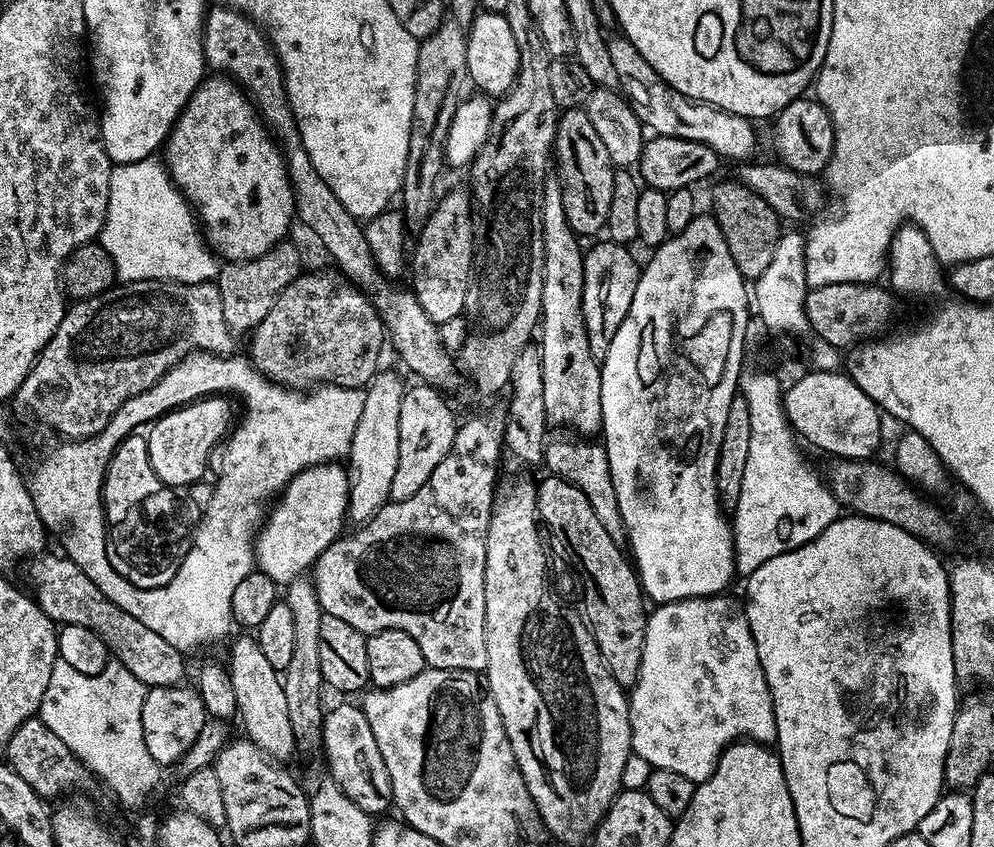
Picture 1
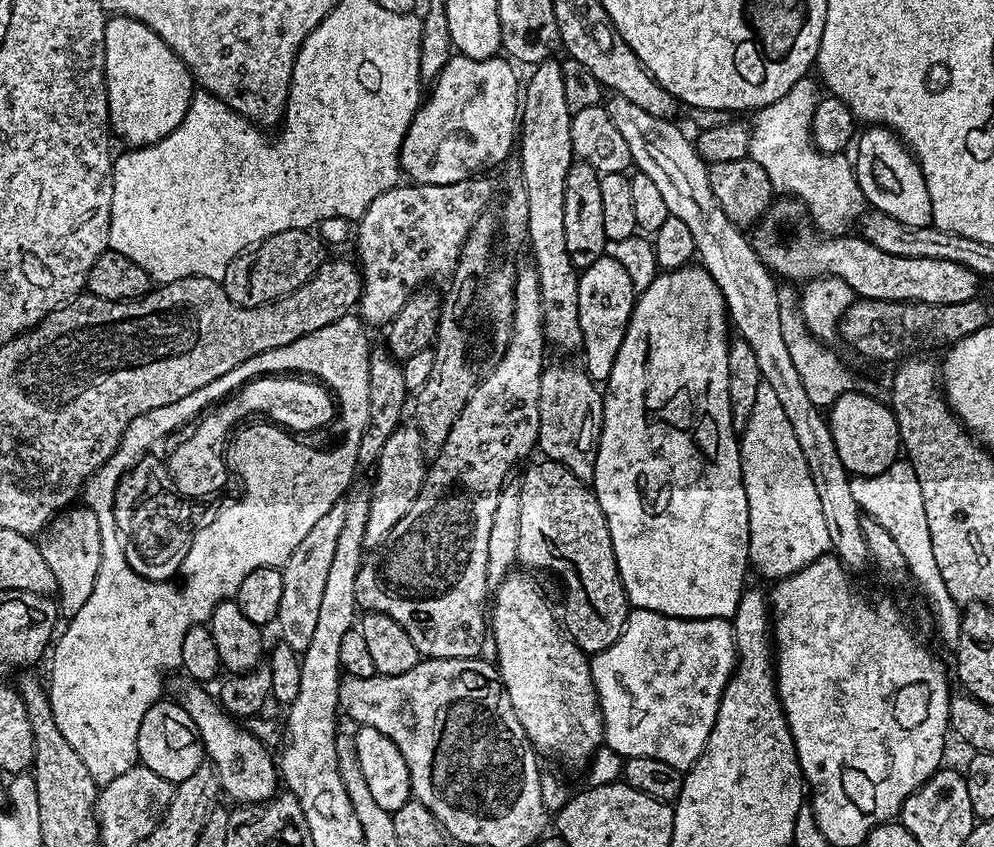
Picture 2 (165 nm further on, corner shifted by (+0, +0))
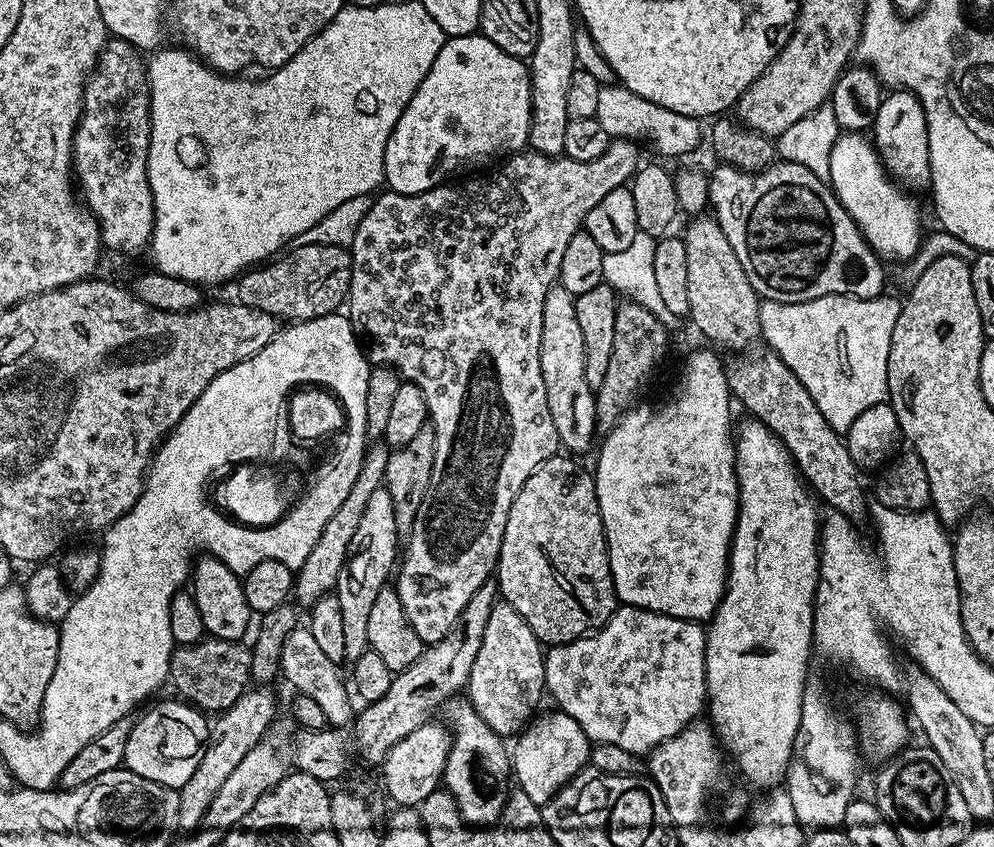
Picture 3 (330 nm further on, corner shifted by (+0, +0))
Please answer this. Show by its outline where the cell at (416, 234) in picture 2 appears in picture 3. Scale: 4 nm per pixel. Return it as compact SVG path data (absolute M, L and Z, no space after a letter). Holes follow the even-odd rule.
M613 139L599 158L590 158L590 162L571 160L569 156L546 156L542 152L525 150L517 152L505 159L497 172L484 176L481 180L468 180L465 184L445 183L429 192L407 196L397 192L385 191L385 196L377 195L372 201L369 212L362 218L361 225L354 234L350 247L352 254L352 284L348 287L346 297L346 315L356 331L364 355L376 366L387 366L393 370L401 370L408 364L411 383L418 385L428 403L430 427L436 436L434 442L434 474L430 478L430 490L422 502L422 510L418 510L418 518L414 518L412 533L406 537L408 549L403 549L402 559L398 564L398 575L394 587L398 598L402 598L402 610L406 610L406 618L410 618L410 626L418 634L418 638L426 646L438 642L454 626L458 614L474 598L474 590L478 586L489 583L500 556L502 534L506 530L506 522L510 518L510 506L522 490L526 478L542 466L551 456L557 455L560 439L554 430L554 422L550 418L550 410L546 402L546 386L542 382L542 366L540 365L540 343L542 342L542 306L546 302L546 294L559 281L562 256L566 246L574 238L576 232L584 227L586 214L610 194L610 190L625 187L641 167L640 152L635 139ZM504 164L504 165L503 165ZM380 196L380 197L379 197ZM348 308L348 309L347 309ZM412 336L420 336L412 344ZM428 344L444 344L436 357L427 356L424 351ZM400 572L400 577L399 576Z

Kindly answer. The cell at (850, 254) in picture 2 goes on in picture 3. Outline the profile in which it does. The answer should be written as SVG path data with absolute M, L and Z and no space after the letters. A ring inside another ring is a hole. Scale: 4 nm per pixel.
M781 159L761 172L744 172L725 163L716 167L708 176L708 202L722 234L726 234L726 242L734 246L734 254L738 254L738 262L742 262L742 270L746 270L746 278L750 278L750 286L754 286L757 296L779 304L793 304L823 296L874 300L885 291L885 265L881 257L864 241L832 188L806 166Z

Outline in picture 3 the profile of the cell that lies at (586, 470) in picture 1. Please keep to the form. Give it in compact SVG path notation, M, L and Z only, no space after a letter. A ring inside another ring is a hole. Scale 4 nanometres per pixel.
M553 286L542 306L542 342L540 343L542 382L546 386L546 402L554 430L565 453L588 452L592 439L598 435L596 427L596 394L586 386L586 354L582 329L578 326L576 297L561 286Z

